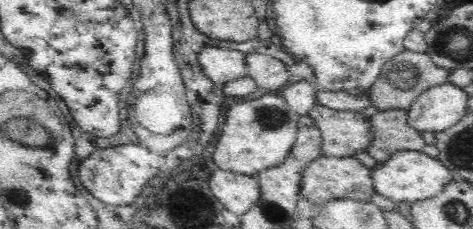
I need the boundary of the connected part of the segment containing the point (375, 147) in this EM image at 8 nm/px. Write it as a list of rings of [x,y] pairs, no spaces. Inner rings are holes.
[[[388,109],[378,112],[367,118],[367,122],[373,139],[366,151],[379,164],[387,161],[395,152],[422,151],[426,145],[421,132],[409,125],[405,110]]]

